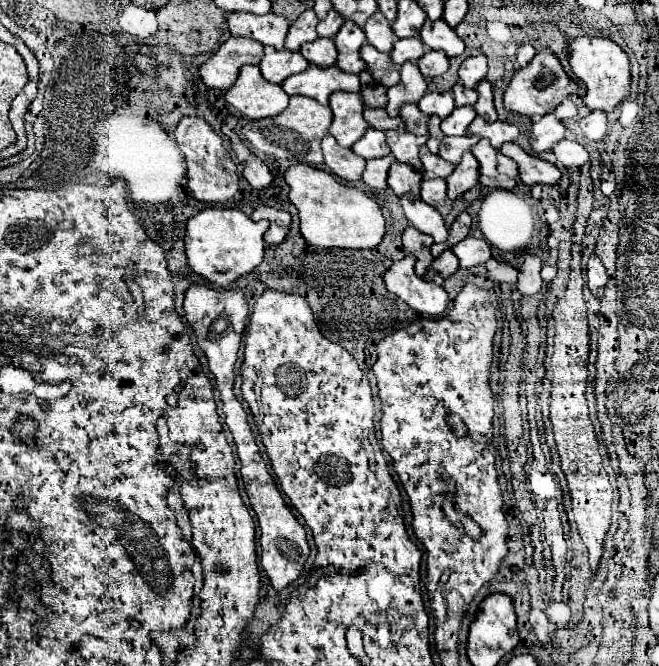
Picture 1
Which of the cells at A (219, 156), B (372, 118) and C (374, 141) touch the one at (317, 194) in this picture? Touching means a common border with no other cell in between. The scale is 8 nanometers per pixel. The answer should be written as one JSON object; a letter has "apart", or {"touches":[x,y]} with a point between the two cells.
{"A":"apart","B":"apart","C":"apart"}

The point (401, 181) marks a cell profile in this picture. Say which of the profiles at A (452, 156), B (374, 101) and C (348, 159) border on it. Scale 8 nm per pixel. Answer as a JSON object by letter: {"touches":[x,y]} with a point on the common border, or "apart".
{"A":"apart","B":"apart","C":"apart"}

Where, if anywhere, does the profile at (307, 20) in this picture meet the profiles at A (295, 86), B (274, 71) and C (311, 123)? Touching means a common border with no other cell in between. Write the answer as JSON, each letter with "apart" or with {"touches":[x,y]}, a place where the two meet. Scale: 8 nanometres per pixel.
{"A":"apart","B":{"touches":[291,50]},"C":"apart"}

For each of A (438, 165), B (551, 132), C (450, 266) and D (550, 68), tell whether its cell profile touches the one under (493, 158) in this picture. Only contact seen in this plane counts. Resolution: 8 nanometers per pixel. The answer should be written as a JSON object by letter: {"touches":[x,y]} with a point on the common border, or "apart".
{"A":"apart","B":"apart","C":"apart","D":"apart"}

